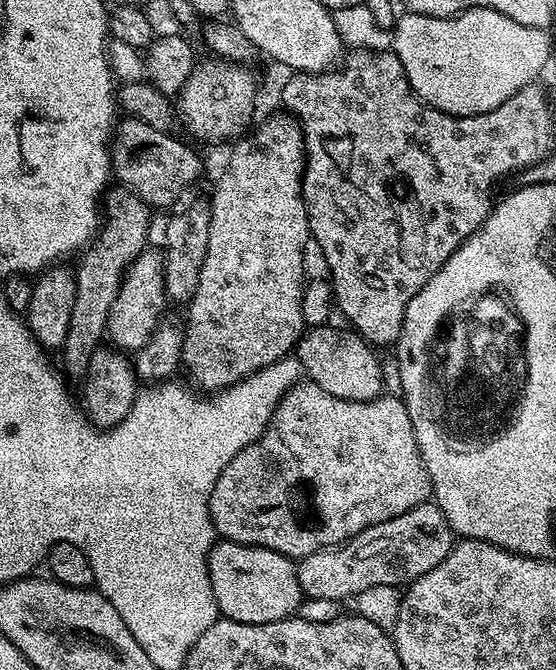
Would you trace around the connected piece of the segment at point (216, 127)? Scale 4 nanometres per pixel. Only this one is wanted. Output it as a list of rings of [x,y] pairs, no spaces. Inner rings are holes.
[[[201,63],[193,68],[178,97],[179,123],[184,123],[193,141],[209,140],[212,144],[243,137],[253,123],[252,111],[256,108],[256,76],[251,72],[252,68],[243,63],[214,63]]]

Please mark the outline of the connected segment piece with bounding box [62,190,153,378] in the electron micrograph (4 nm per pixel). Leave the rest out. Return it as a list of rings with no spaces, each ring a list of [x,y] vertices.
[[[131,190],[119,191],[112,197],[111,195],[107,197],[106,215],[98,229],[98,235],[91,247],[79,257],[80,265],[75,265],[74,268],[76,278],[74,311],[70,313],[70,326],[66,330],[66,342],[62,349],[65,368],[63,371],[69,377],[72,375],[82,378],[86,374],[90,358],[94,358],[94,354],[101,348],[105,339],[110,306],[114,306],[114,298],[118,298],[124,274],[141,252],[149,247],[148,227],[152,224],[151,214],[153,215],[149,205]]]

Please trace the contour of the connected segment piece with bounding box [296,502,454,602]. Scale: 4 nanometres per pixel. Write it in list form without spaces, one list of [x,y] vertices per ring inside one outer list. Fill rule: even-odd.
[[[429,502],[362,530],[345,544],[304,556],[297,563],[296,573],[305,597],[348,602],[370,586],[407,586],[422,578],[426,570],[434,570],[450,554],[453,543],[454,533],[442,510]]]

